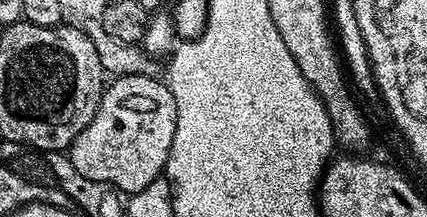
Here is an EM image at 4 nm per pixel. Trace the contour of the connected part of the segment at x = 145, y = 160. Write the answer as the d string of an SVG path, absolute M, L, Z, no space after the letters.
M134 74L132 77L117 76L105 88L104 98L100 101L94 119L90 119L87 127L72 140L67 154L81 175L86 175L86 179L100 181L113 190L121 189L124 195L131 195L150 187L150 183L157 181L167 170L170 147L174 143L175 126L174 95L163 80L143 77L140 74Z

